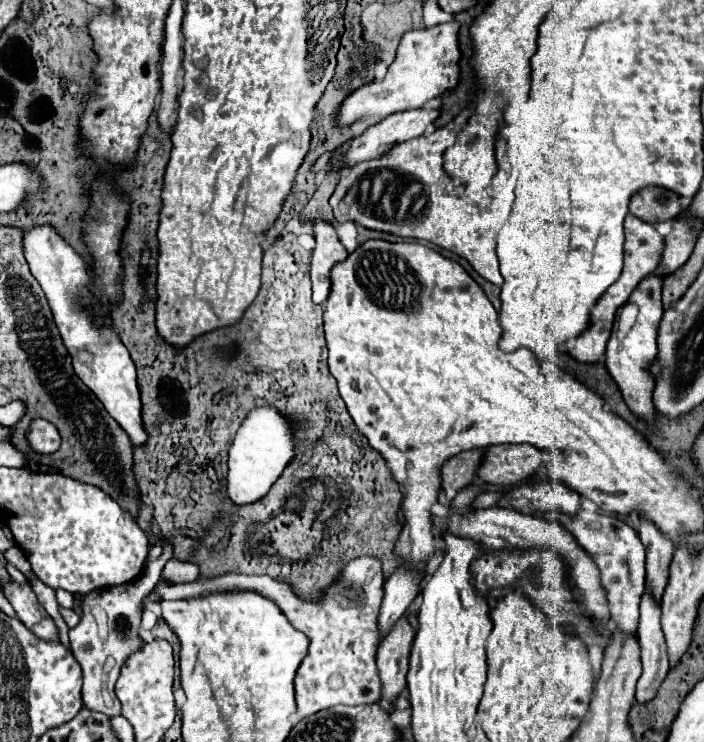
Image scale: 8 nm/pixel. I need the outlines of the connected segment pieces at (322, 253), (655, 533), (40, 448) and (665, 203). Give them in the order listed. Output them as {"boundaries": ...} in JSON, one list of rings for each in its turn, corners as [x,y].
{"boundaries":[[[[324,220],[314,222],[316,232],[316,248],[312,252],[312,264],[310,264],[310,276],[312,276],[312,292],[314,302],[324,304],[330,294],[330,270],[336,266],[336,262],[342,262],[344,256],[348,256],[346,248],[336,236],[336,228]]],[[[640,520],[640,540],[646,550],[646,588],[660,602],[668,584],[668,566],[672,562],[674,546],[666,540],[652,522]]],[[[32,420],[26,432],[26,440],[38,454],[52,454],[60,446],[60,434],[48,420]]],[[[646,186],[630,198],[628,210],[640,220],[656,224],[676,218],[682,210],[682,204],[680,196],[674,194],[672,190],[660,186]]]]}

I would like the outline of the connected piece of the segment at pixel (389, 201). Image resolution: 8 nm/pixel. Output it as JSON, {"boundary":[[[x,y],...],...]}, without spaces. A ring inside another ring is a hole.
{"boundary":[[[468,106],[444,128],[396,144],[380,158],[360,162],[354,168],[348,168],[348,174],[342,174],[330,198],[330,206],[336,220],[352,220],[354,224],[360,224],[368,230],[388,232],[400,238],[418,238],[450,250],[466,258],[482,278],[486,278],[494,286],[502,286],[496,256],[496,234],[502,222],[496,222],[496,198],[506,188],[510,178],[510,162],[506,156],[508,146],[502,136],[502,128],[506,124],[500,122],[500,132],[496,136],[498,170],[492,180],[488,180],[488,184],[482,186],[476,182],[456,182],[444,172],[446,152],[454,144],[454,138],[460,134],[460,130],[466,126],[472,112],[474,106]],[[342,200],[348,200],[350,204],[348,214],[340,214],[338,210],[338,204]]]}

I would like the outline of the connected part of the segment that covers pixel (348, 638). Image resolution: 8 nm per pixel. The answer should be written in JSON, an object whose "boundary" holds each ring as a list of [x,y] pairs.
{"boundary":[[[358,556],[340,568],[338,582],[332,582],[320,596],[320,600],[300,598],[288,582],[274,580],[270,576],[242,576],[224,574],[216,578],[200,578],[190,584],[166,586],[160,592],[164,600],[182,600],[202,596],[204,592],[224,592],[224,590],[256,590],[270,600],[274,600],[286,614],[286,618],[300,632],[310,636],[308,656],[296,674],[296,704],[298,716],[306,718],[324,708],[336,704],[358,706],[374,704],[380,700],[382,682],[376,668],[376,650],[380,642],[380,632],[376,630],[376,614],[380,614],[380,602],[384,596],[384,574],[382,562],[372,556]]]}

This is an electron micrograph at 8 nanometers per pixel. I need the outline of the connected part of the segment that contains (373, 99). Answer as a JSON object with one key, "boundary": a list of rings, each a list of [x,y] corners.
{"boundary":[[[452,20],[432,28],[418,28],[418,30],[406,32],[398,46],[396,60],[388,68],[386,78],[380,84],[370,82],[358,88],[354,94],[350,94],[340,106],[338,122],[344,126],[344,124],[354,124],[356,120],[368,118],[368,116],[386,118],[394,112],[422,108],[428,100],[454,90],[460,84],[458,64],[462,58],[462,52],[458,46],[458,30],[460,30],[460,22]]]}

